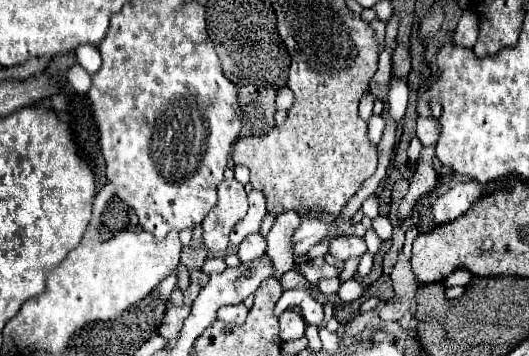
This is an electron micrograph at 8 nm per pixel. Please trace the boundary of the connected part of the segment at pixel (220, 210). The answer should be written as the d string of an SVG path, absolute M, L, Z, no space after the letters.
M223 180L217 186L219 200L215 208L203 218L203 242L209 250L223 252L229 246L229 234L233 226L247 214L247 192L243 184L233 180Z

